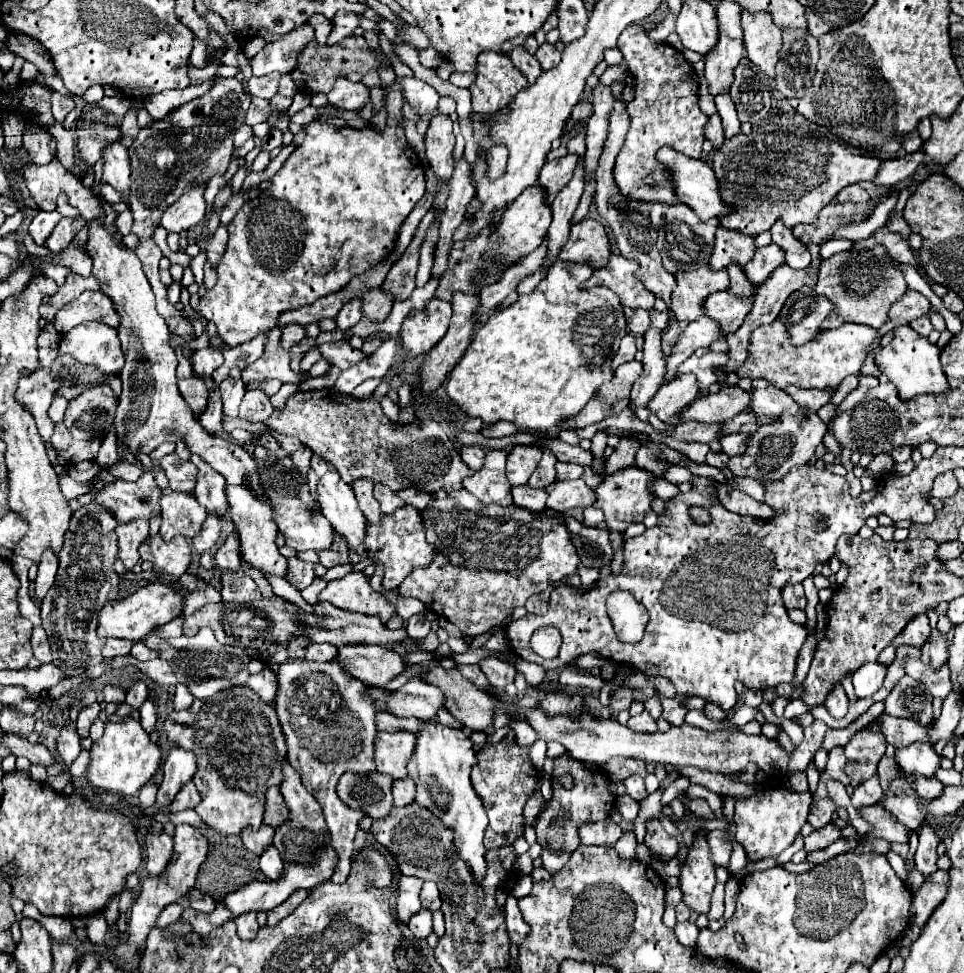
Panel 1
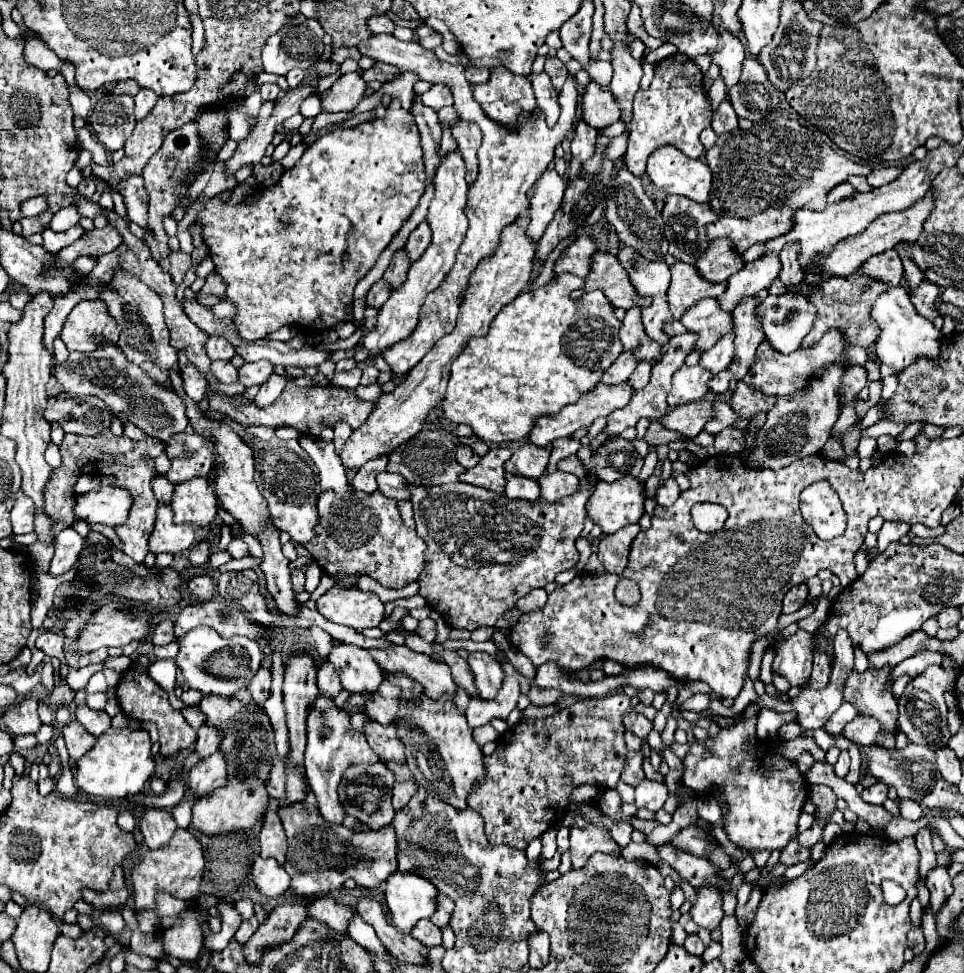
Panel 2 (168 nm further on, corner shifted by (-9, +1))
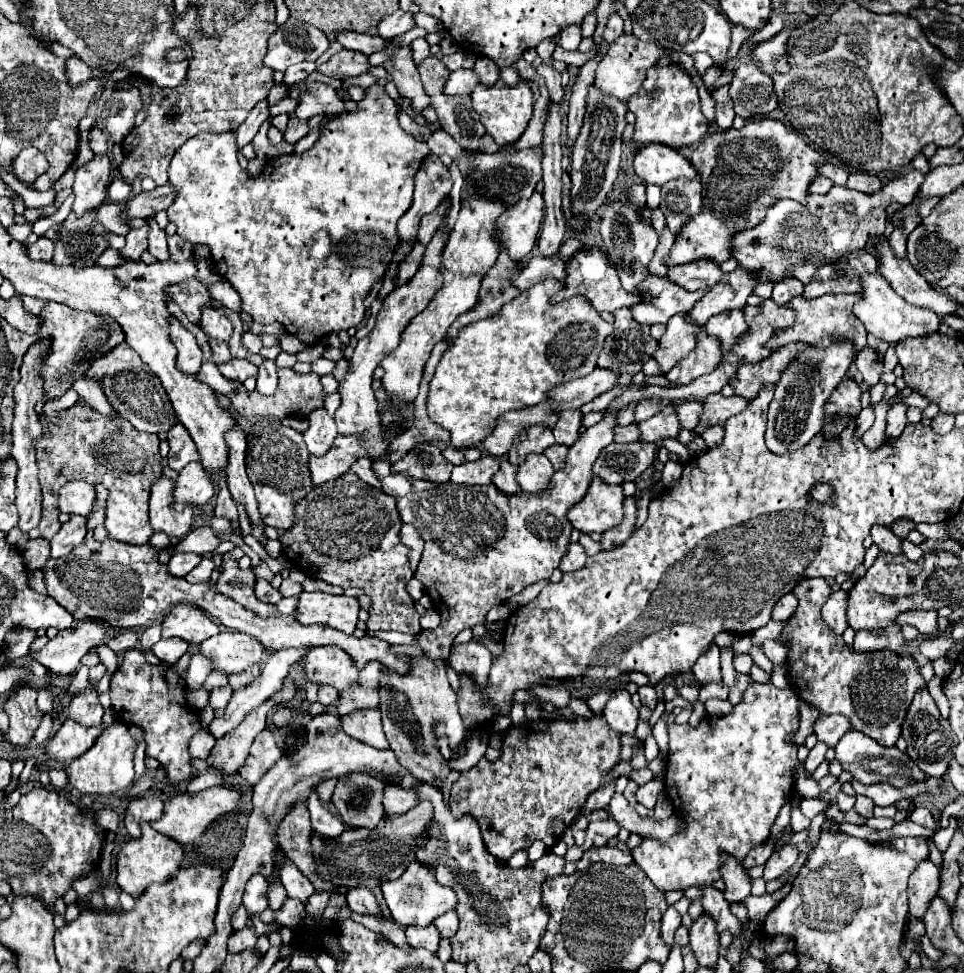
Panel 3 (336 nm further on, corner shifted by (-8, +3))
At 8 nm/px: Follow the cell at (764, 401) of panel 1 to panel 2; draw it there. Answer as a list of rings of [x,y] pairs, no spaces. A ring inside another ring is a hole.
[[[739,381],[737,391],[733,393],[729,405],[731,405],[731,409],[735,409],[735,413],[739,417],[739,421],[733,427],[743,429],[747,425],[749,417],[757,415],[759,411],[769,411],[775,405],[775,397],[759,393],[759,391],[753,391],[751,385]]]

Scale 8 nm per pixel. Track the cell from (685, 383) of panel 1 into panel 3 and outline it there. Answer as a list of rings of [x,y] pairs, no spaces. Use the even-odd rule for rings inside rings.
[[[702,333],[698,335],[698,347],[682,363],[674,365],[670,373],[666,373],[666,379],[672,385],[688,385],[694,379],[712,373],[722,361],[722,351],[718,347],[718,339],[710,339],[710,335]]]

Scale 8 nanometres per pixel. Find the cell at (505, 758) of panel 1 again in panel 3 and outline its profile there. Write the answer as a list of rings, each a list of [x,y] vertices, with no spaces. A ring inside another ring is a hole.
[[[592,713],[590,719],[576,715],[574,719],[542,719],[538,723],[526,721],[518,727],[512,725],[502,735],[498,761],[488,761],[482,757],[476,767],[460,773],[460,779],[450,791],[450,809],[454,815],[470,813],[478,819],[482,839],[498,861],[508,861],[514,851],[528,849],[536,839],[552,847],[580,815],[586,795],[610,779],[612,769],[620,763],[620,747],[620,733],[608,727],[602,713]]]

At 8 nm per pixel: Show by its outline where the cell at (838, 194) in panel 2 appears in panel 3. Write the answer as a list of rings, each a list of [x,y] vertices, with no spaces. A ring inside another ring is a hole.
[[[818,175],[818,179],[814,179],[814,185],[810,185],[810,193],[820,193],[820,195],[824,195],[824,193],[828,193],[832,187],[834,187],[834,181],[832,181],[832,179],[828,179],[828,177],[824,177],[824,175]]]

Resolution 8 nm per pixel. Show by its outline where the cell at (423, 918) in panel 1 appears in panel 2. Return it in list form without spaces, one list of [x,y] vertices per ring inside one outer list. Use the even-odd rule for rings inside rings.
[[[429,919],[419,921],[419,923],[413,927],[411,937],[415,937],[417,941],[421,941],[421,943],[423,943],[423,945],[427,945],[427,947],[441,945],[441,929],[439,929],[439,927],[435,927]]]

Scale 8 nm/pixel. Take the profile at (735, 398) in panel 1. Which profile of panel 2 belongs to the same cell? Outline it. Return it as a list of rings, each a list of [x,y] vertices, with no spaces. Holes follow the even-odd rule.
[[[699,399],[699,401],[687,403],[687,405],[679,405],[679,407],[669,409],[663,415],[661,425],[677,431],[683,437],[693,439],[697,433],[703,431],[707,419],[711,417],[711,411],[713,411],[713,403],[707,399]]]

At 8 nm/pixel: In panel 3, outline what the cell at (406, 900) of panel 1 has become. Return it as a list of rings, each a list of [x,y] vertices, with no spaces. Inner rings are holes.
[[[410,863],[408,869],[394,881],[384,881],[382,883],[382,893],[386,899],[386,905],[392,913],[392,919],[398,927],[408,927],[408,925],[430,925],[436,917],[442,913],[450,911],[456,907],[456,895],[450,891],[450,887],[442,887],[436,879],[434,873],[430,873],[428,867],[420,863]]]

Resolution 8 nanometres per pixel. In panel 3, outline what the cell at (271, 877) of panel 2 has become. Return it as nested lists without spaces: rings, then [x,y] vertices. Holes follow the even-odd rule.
[[[252,875],[250,881],[246,883],[246,891],[244,891],[244,907],[248,909],[248,913],[262,913],[268,907],[268,889],[270,883],[264,875]]]

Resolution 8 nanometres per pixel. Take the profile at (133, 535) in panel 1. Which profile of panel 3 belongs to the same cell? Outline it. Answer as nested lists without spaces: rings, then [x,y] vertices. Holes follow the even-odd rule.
[[[74,405],[60,413],[60,423],[52,425],[46,419],[42,423],[50,429],[50,437],[42,437],[42,443],[36,445],[36,463],[38,463],[38,481],[44,495],[42,519],[40,519],[40,537],[52,539],[58,529],[58,491],[66,481],[84,479],[88,483],[104,483],[110,491],[106,501],[106,523],[108,539],[128,543],[128,545],[146,545],[154,529],[148,519],[148,499],[152,483],[162,475],[160,467],[160,439],[152,433],[140,433],[126,419],[110,419],[102,413]]]

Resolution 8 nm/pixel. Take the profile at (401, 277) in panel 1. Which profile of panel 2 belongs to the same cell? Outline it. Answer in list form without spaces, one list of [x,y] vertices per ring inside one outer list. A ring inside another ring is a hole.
[[[427,221],[419,223],[419,227],[409,235],[407,239],[407,245],[405,245],[405,251],[409,255],[411,261],[419,259],[423,255],[423,251],[427,249],[427,245],[431,243],[431,229],[427,225]]]

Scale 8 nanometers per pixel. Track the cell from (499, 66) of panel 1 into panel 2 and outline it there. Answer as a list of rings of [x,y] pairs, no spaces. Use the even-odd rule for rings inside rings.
[[[505,67],[491,69],[489,81],[475,85],[473,95],[491,121],[509,129],[519,129],[517,119],[537,107],[529,79],[513,75]]]

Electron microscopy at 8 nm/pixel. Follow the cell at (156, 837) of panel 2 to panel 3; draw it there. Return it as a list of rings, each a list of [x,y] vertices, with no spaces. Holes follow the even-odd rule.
[[[146,795],[146,797],[138,797],[130,803],[130,807],[126,809],[124,815],[124,825],[126,831],[130,833],[130,837],[140,839],[142,831],[140,831],[140,823],[142,821],[158,821],[164,813],[164,801],[156,795]]]

